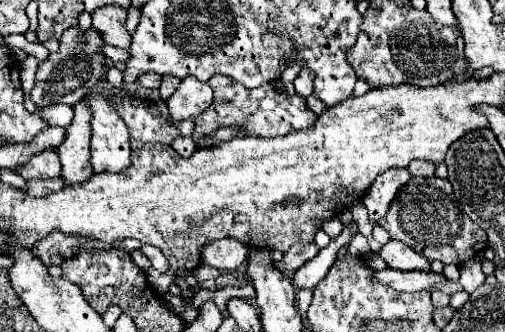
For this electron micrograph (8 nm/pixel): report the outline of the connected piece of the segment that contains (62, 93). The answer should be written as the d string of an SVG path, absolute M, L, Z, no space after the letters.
M80 27L68 29L60 37L60 51L50 53L50 57L38 65L36 85L34 85L32 95L30 95L36 109L44 109L44 107L54 105L54 103L74 105L86 93L92 93L94 91L92 85L96 85L104 75L106 57L100 53L102 47L104 47L104 41L94 29L90 29L90 31L82 31Z

